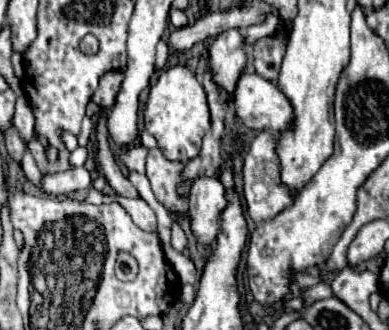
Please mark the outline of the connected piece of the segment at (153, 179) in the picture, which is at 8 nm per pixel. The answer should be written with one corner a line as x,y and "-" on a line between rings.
159,148
149,150
147,154
147,178
151,182
155,198
171,212
177,216
187,214
187,198
181,198
177,194
177,184
183,180
181,178
183,164
181,162
171,162
167,160

